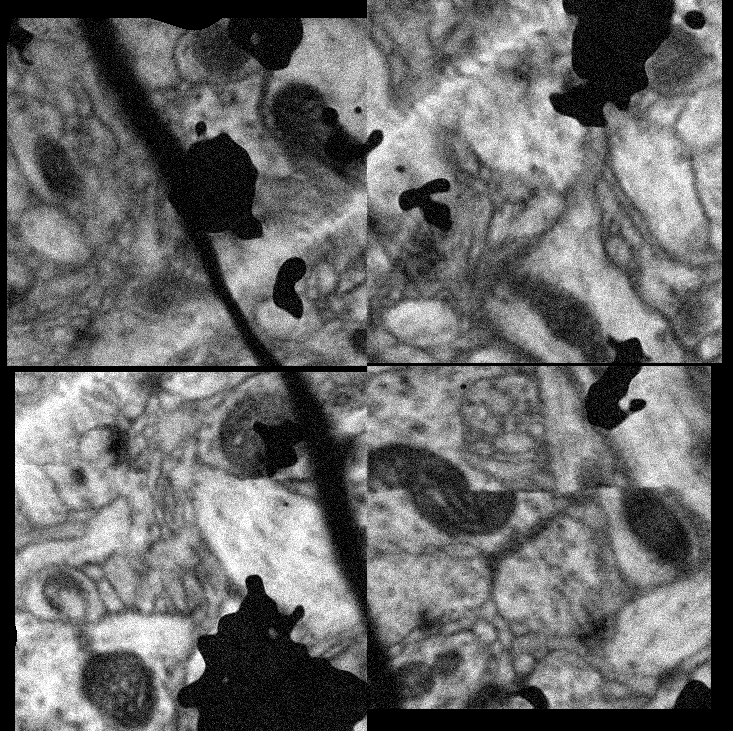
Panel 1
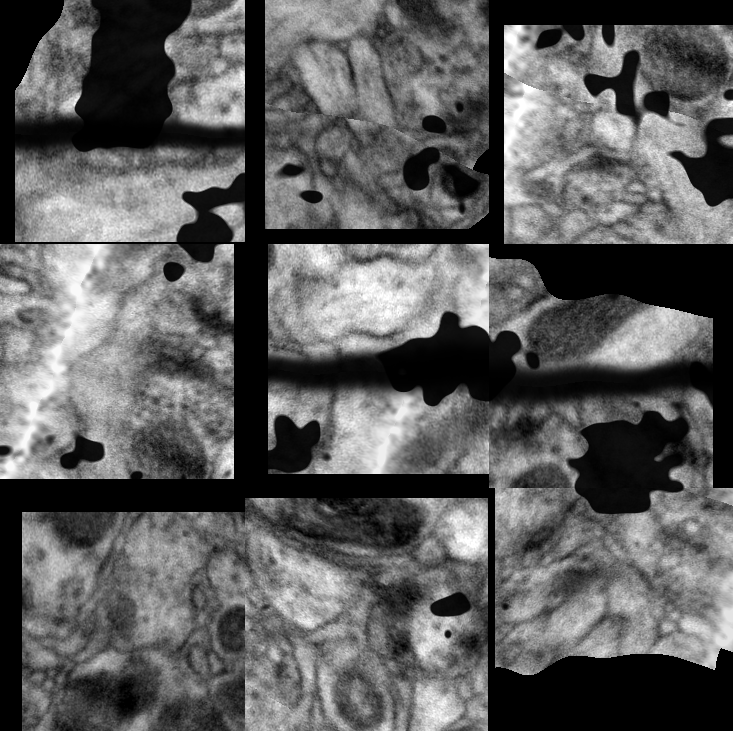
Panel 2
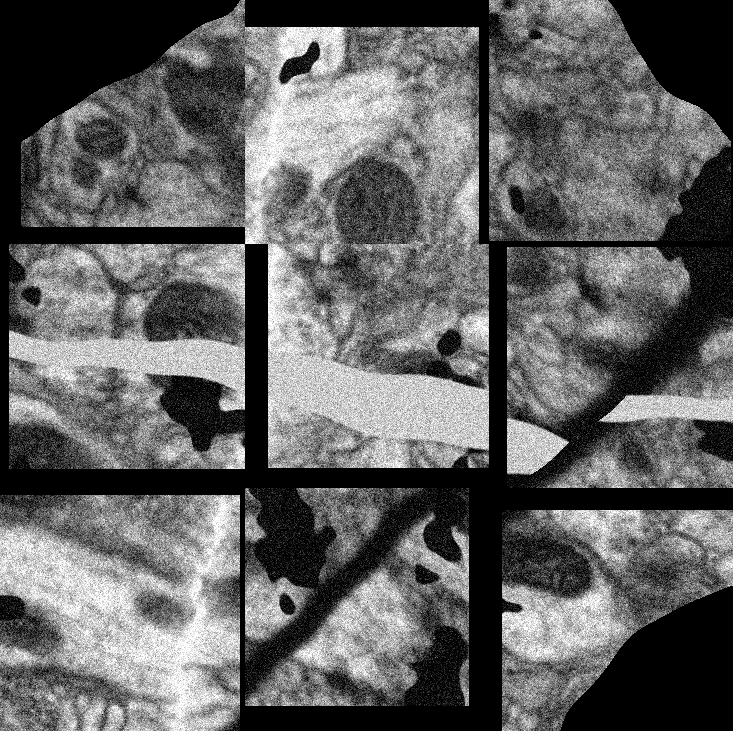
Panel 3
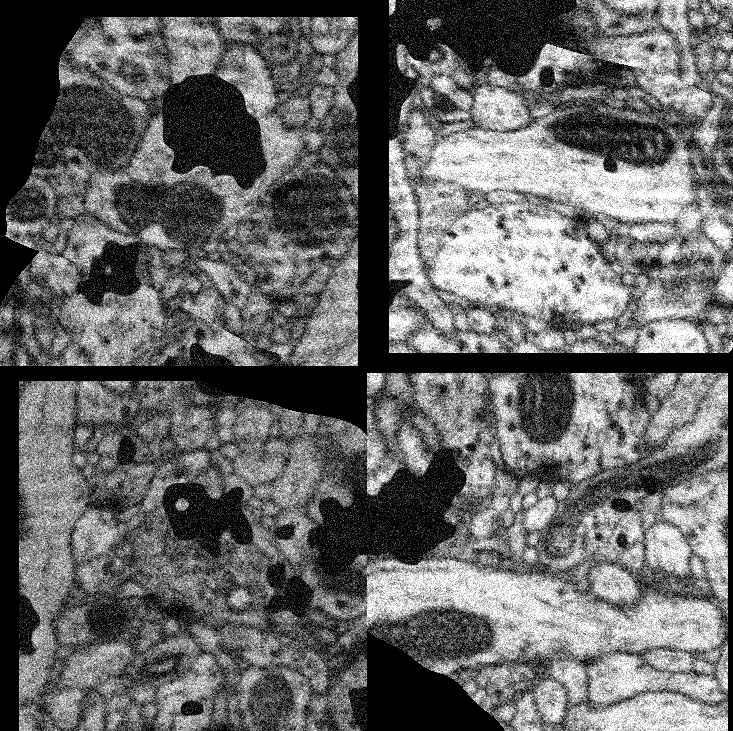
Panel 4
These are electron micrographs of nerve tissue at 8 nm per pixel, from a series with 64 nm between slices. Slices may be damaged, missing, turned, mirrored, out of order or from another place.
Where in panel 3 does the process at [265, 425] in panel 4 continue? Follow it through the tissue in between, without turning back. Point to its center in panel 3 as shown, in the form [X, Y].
[685, 113]

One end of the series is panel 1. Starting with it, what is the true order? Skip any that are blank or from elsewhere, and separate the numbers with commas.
1, 3, 2, 4

